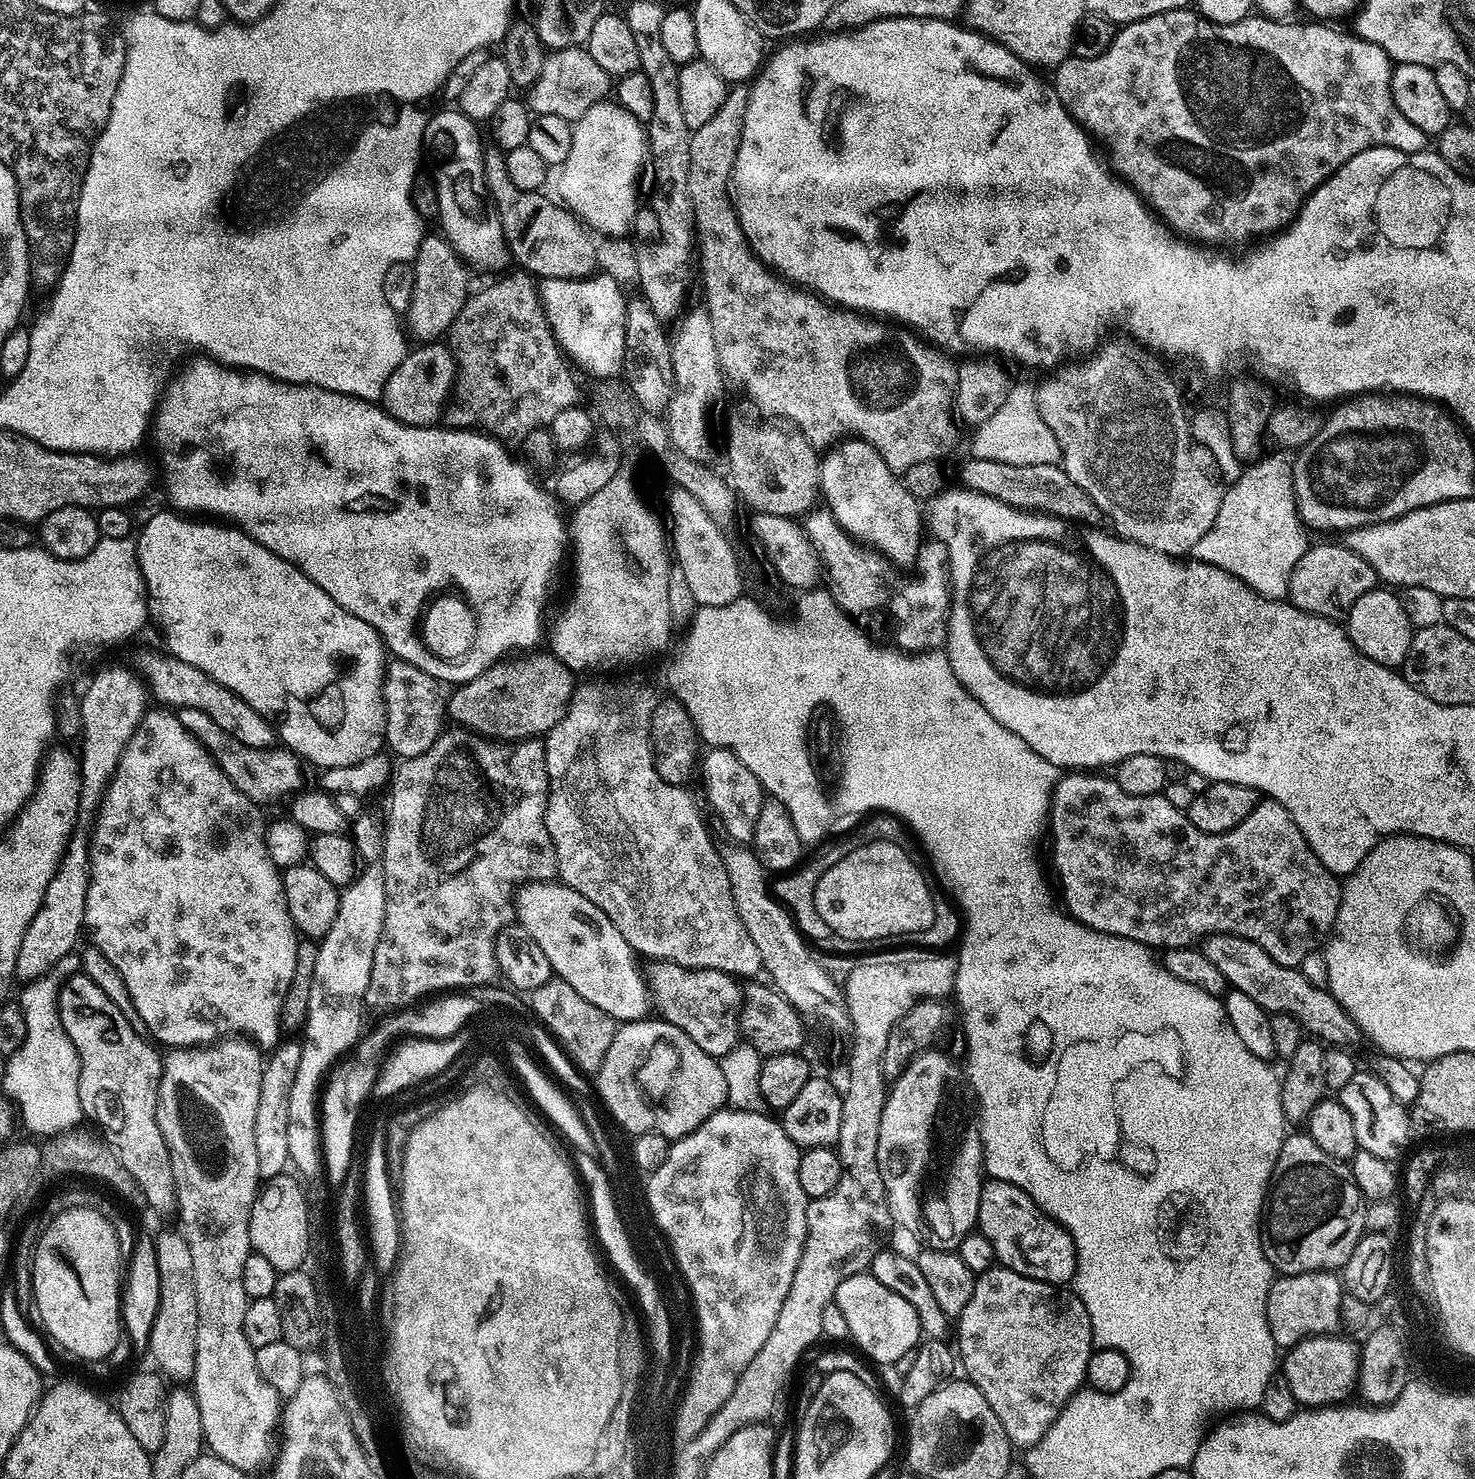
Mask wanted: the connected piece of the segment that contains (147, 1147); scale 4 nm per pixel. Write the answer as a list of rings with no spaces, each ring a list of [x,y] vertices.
[[[76,970],[73,976],[65,978],[58,1007],[60,1021],[70,1042],[74,1042],[80,1063],[78,1098],[81,1113],[100,1127],[99,1135],[112,1148],[122,1166],[137,1179],[149,1205],[175,1205],[172,1163],[156,1117],[158,1086],[164,1069],[161,1053],[156,1053],[157,1049],[136,1033],[137,1025],[121,1014],[118,1006],[114,1006],[83,971]]]

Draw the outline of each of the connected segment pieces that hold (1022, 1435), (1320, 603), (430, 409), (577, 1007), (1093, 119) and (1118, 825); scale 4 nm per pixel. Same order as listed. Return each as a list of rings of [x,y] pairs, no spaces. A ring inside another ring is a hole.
[[[993,1266],[977,1275],[974,1294],[970,1294],[970,1302],[966,1302],[966,1310],[962,1310],[958,1324],[958,1360],[962,1372],[964,1368],[963,1375],[982,1390],[982,1398],[986,1398],[990,1410],[998,1414],[998,1422],[1002,1422],[1002,1430],[1006,1430],[1009,1442],[1021,1450],[1042,1442],[1050,1426],[1054,1426],[1064,1407],[1085,1387],[1088,1379],[1094,1341],[1090,1314],[1086,1314],[1082,1298],[1059,1284],[1045,1284],[1009,1268]]]
[[[1313,543],[1302,554],[1302,558],[1298,558],[1298,566],[1290,576],[1287,599],[1298,610],[1340,622],[1347,617],[1350,606],[1354,606],[1354,602],[1362,598],[1362,594],[1372,591],[1377,584],[1374,566],[1370,566],[1366,558],[1350,550],[1347,543]]]
[[[426,342],[418,347],[404,356],[397,370],[384,383],[380,400],[384,410],[396,421],[415,428],[433,427],[445,413],[455,387],[458,367],[455,356],[445,343]]]
[[[553,978],[530,993],[532,1012],[537,1021],[552,1033],[553,1039],[560,1044],[574,1066],[585,1074],[599,1072],[606,1058],[606,1050],[610,1050],[610,1042],[614,1042],[614,1034],[618,1022],[610,1014],[598,1010],[594,1002],[586,1002],[570,982]]]
[[[1191,7],[1166,10],[1162,14],[1154,14],[1135,20],[1133,24],[1123,25],[1112,37],[1109,47],[1104,52],[1096,53],[1091,59],[1073,55],[1056,65],[1054,87],[1064,108],[1084,127],[1084,131],[1095,137],[1099,143],[1101,140],[1112,151],[1110,162],[1115,171],[1144,197],[1170,228],[1202,242],[1244,240],[1247,236],[1260,238],[1290,224],[1308,195],[1323,180],[1329,180],[1342,165],[1350,162],[1354,154],[1362,154],[1362,150],[1371,148],[1393,148],[1403,152],[1424,151],[1420,146],[1420,133],[1423,131],[1418,130],[1418,126],[1413,126],[1398,111],[1398,106],[1394,106],[1394,98],[1390,94],[1390,78],[1394,64],[1380,46],[1374,46],[1354,34],[1342,36],[1335,32],[1332,26],[1327,26],[1322,22],[1288,23],[1292,22],[1281,22],[1263,14],[1253,14],[1242,22],[1215,24],[1204,19]],[[1267,59],[1273,60],[1280,67],[1281,74],[1288,76],[1289,82],[1292,83],[1292,89],[1281,90],[1280,104],[1276,104],[1275,94],[1268,92],[1268,76],[1264,73],[1268,68]],[[1234,212],[1236,216],[1232,218],[1240,218],[1240,226],[1238,226],[1238,220],[1236,224],[1232,224],[1230,214]]]
[[[1064,774],[1059,777],[1052,794],[1050,832],[1051,828],[1052,864],[1060,875],[1060,888],[1064,891],[1065,902],[1068,903],[1067,911],[1081,924],[1096,932],[1130,938],[1139,944],[1147,944],[1153,950],[1187,948],[1221,932],[1227,936],[1241,936],[1253,940],[1255,944],[1262,946],[1262,950],[1266,950],[1266,954],[1270,954],[1270,958],[1274,958],[1274,962],[1290,968],[1299,965],[1300,959],[1307,952],[1313,951],[1331,933],[1332,923],[1336,921],[1340,905],[1341,881],[1333,872],[1326,870],[1326,866],[1322,866],[1322,862],[1316,857],[1314,850],[1310,850],[1296,823],[1288,817],[1287,810],[1276,800],[1261,799],[1249,816],[1228,832],[1203,832],[1198,830],[1198,826],[1191,824],[1185,813],[1170,806],[1170,802],[1166,802],[1163,794],[1158,796],[1126,794],[1126,790],[1122,790],[1122,786],[1118,786],[1115,779],[1108,777],[1107,780],[1104,774]]]

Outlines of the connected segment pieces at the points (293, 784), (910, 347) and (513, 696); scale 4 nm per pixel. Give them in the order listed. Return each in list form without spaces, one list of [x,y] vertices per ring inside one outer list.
[[[182,708],[179,709],[178,715],[182,726],[186,726],[190,735],[212,755],[212,761],[226,774],[226,778],[230,778],[235,788],[246,794],[246,798],[250,798],[254,803],[267,806],[271,800],[278,800],[282,796],[286,798],[301,791],[302,760],[295,752],[283,750],[278,746],[270,748],[242,746],[238,738],[230,738],[230,734],[226,734],[226,730],[221,730],[210,717],[202,714],[202,710]]]
[[[741,82],[731,85],[727,94],[722,98],[722,106],[718,106],[718,111],[714,113],[714,118],[710,118],[710,122],[706,122],[706,126],[698,126],[692,132],[692,137],[690,138],[688,189],[690,190],[690,202],[694,206],[694,214],[696,215],[696,231],[699,240],[698,262],[699,265],[701,262],[704,270],[704,294],[707,300],[705,303],[710,314],[710,322],[714,322],[714,346],[718,346],[718,358],[720,359],[721,368],[731,379],[733,376],[744,386],[745,390],[752,395],[753,400],[762,408],[760,409],[761,411],[783,418],[789,425],[799,428],[800,433],[818,450],[824,450],[829,446],[835,445],[841,438],[849,436],[861,438],[867,441],[868,444],[873,444],[878,452],[882,454],[886,466],[890,466],[890,470],[897,474],[903,474],[906,470],[910,470],[910,466],[918,466],[918,462],[943,461],[943,456],[956,444],[956,428],[958,429],[958,426],[954,421],[952,399],[956,397],[957,367],[953,367],[946,360],[939,360],[935,356],[937,353],[929,350],[923,343],[920,343],[920,345],[908,340],[905,344],[899,344],[898,341],[891,340],[886,333],[880,330],[872,330],[864,324],[855,324],[852,320],[843,320],[840,316],[831,316],[823,308],[825,305],[815,295],[805,294],[803,291],[793,290],[791,287],[785,286],[753,256],[748,246],[748,240],[745,239],[740,230],[740,224],[736,220],[736,209],[730,199],[730,177],[736,151],[740,145],[740,131],[746,118],[746,106],[750,106],[750,96],[751,91],[747,83]]]
[[[546,654],[546,656],[536,656],[524,662],[516,662],[514,664],[508,663],[509,662],[501,662],[499,664],[494,664],[492,667],[486,669],[486,671],[484,671],[478,678],[474,678],[470,682],[466,682],[465,684],[461,684],[451,689],[452,697],[449,695],[446,700],[446,716],[449,721],[452,719],[453,722],[456,723],[453,725],[459,726],[461,729],[467,730],[481,738],[487,738],[492,742],[519,742],[521,740],[531,740],[533,738],[543,737],[560,721],[560,719],[566,714],[568,703],[572,697],[572,689],[574,687],[573,671],[550,654]]]

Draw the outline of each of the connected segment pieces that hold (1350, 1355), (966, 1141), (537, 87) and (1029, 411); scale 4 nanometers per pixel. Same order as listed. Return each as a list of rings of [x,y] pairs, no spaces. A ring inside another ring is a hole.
[[[1309,1335],[1300,1338],[1300,1341],[1288,1352],[1288,1357],[1282,1360],[1282,1375],[1293,1391],[1297,1405],[1307,1406],[1315,1410],[1325,1406],[1336,1406],[1348,1395],[1353,1395],[1357,1387],[1359,1374],[1360,1351],[1355,1344],[1348,1340],[1339,1340],[1339,1335],[1326,1336]]]
[[[925,1050],[912,1057],[905,1066],[904,1072],[891,1081],[886,1106],[882,1110],[882,1126],[878,1130],[878,1170],[882,1174],[882,1182],[886,1186],[888,1205],[893,1221],[900,1224],[908,1232],[913,1232],[918,1239],[930,1248],[947,1248],[956,1250],[963,1238],[977,1227],[978,1206],[980,1205],[980,1189],[982,1187],[982,1173],[984,1172],[984,1143],[980,1133],[980,1113],[978,1111],[978,1096],[972,1090],[972,1083],[968,1081],[968,1073],[956,1060],[951,1060],[944,1052]]]
[[[587,47],[560,49],[545,55],[541,76],[530,89],[530,108],[536,116],[558,114],[558,118],[575,122],[591,107],[601,103],[607,92],[609,95],[609,74],[594,62],[594,58],[590,58]]]
[[[1013,383],[1008,389],[1006,402],[975,431],[971,455],[978,460],[1006,462],[1010,466],[1046,466],[1060,464],[1060,447],[1054,430],[1046,426],[1042,414],[1038,414],[1036,388],[1028,384]]]

